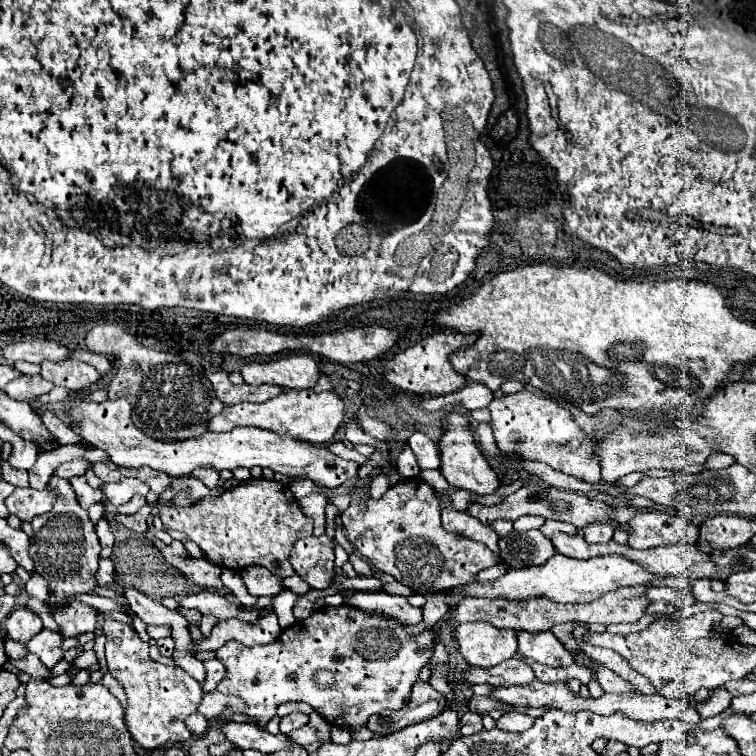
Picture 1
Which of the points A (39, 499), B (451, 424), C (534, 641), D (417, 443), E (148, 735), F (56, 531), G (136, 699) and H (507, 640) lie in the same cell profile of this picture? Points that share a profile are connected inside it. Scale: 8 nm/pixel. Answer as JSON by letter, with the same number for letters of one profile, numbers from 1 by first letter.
{"A":1,"B":2,"C":3,"D":4,"E":5,"F":6,"G":5,"H":7}

